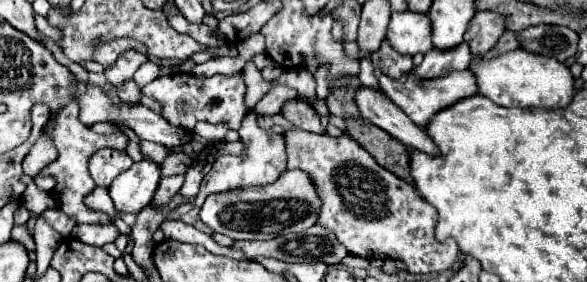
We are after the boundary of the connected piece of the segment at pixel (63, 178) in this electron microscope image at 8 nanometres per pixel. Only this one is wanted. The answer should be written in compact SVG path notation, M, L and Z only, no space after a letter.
M77 101L69 103L65 109L61 109L53 121L53 125L49 127L49 135L59 151L57 161L53 161L49 167L45 167L45 171L41 175L55 175L57 177L57 187L55 191L59 193L61 199L61 209L77 219L77 223L105 223L105 219L111 219L107 213L99 213L99 211L89 211L83 203L85 195L91 193L95 189L95 181L89 175L89 157L93 153L97 153L99 149L117 149L117 151L125 151L129 137L125 131L117 131L111 135L97 135L93 129L89 129L87 125L83 125L79 121L79 105Z

